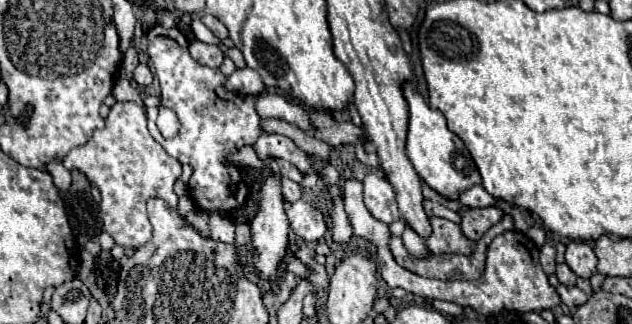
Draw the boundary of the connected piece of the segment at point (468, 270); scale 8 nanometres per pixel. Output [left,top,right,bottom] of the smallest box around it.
[389,216,513,280]

